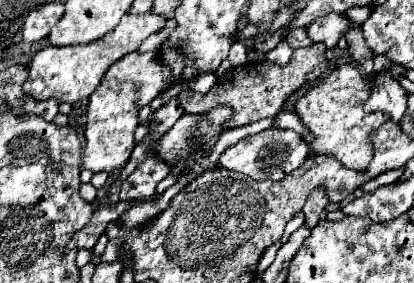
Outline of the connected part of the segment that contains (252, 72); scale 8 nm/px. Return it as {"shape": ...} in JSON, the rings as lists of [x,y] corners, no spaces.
{"shape":[[[312,43],[310,47],[296,49],[292,59],[286,65],[274,65],[270,61],[258,61],[258,63],[248,63],[236,69],[230,69],[222,79],[216,81],[216,85],[206,93],[196,93],[196,91],[182,91],[178,95],[180,105],[184,107],[186,113],[204,113],[210,111],[216,105],[230,105],[234,109],[232,123],[228,127],[238,127],[238,125],[250,125],[256,123],[264,117],[276,117],[282,109],[282,103],[304,83],[316,83],[326,71],[328,71],[328,61],[324,57],[324,43]]]}

